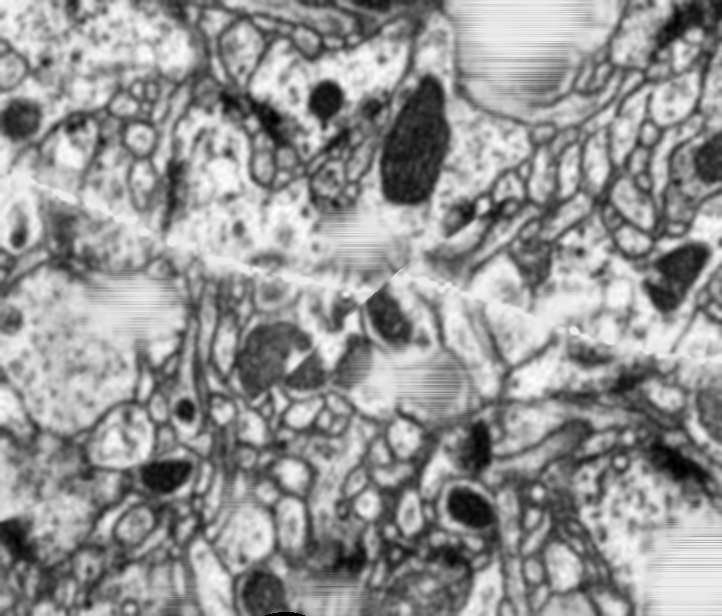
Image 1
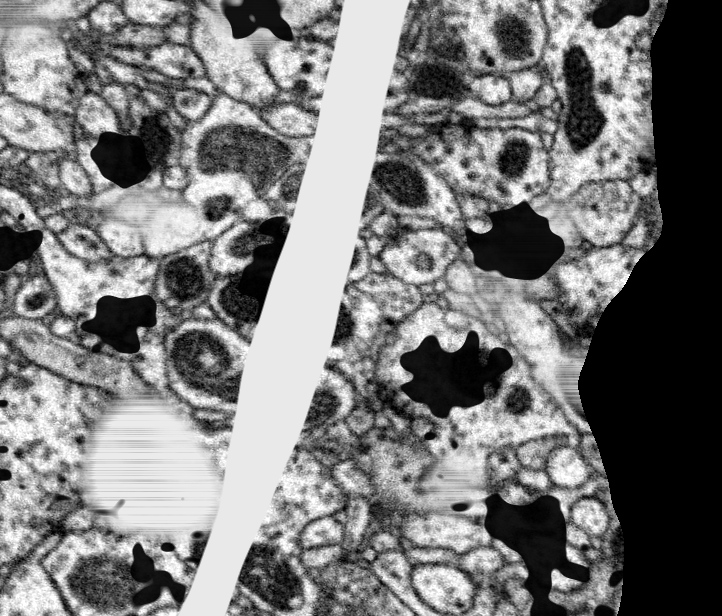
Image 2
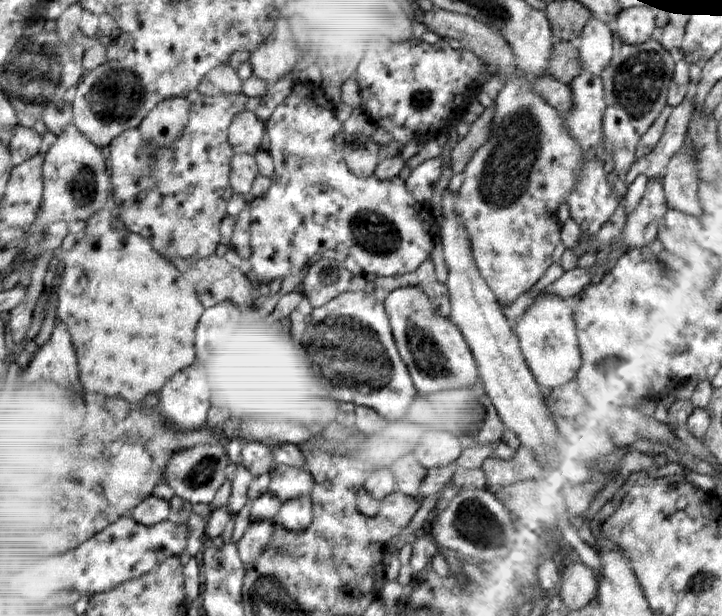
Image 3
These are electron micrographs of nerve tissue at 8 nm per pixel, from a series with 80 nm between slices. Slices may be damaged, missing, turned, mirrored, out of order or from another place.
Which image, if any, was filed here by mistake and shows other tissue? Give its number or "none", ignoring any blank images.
none

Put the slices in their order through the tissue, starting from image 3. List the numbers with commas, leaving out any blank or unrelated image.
3, 1, 2

